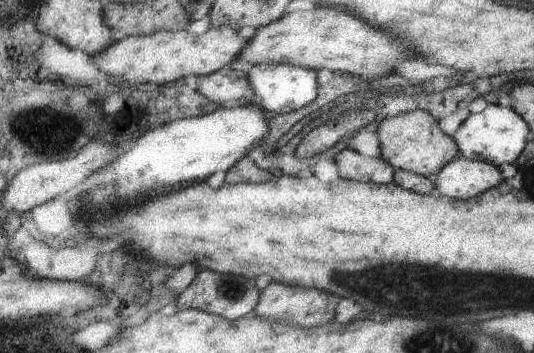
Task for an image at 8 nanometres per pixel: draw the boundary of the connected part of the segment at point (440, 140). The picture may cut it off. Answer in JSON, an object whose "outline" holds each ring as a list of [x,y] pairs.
{"outline":[[[429,111],[402,112],[382,120],[376,127],[382,140],[381,157],[397,170],[435,177],[444,166],[460,157],[459,147],[454,138],[442,131],[439,120]]]}

